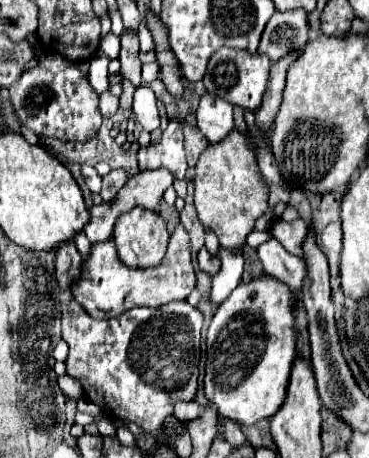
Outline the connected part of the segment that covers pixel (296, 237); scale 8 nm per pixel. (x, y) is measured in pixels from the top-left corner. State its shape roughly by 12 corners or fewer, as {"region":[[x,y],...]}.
{"region":[[278,219],[272,235],[290,253],[302,257],[302,241],[310,231],[304,219]]}

